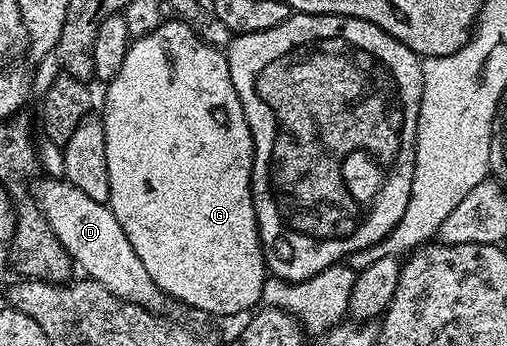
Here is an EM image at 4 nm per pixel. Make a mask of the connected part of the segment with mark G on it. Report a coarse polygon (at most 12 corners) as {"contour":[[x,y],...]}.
{"contour":[[176,17],[105,91],[108,204],[151,281],[262,302],[253,138]]}

